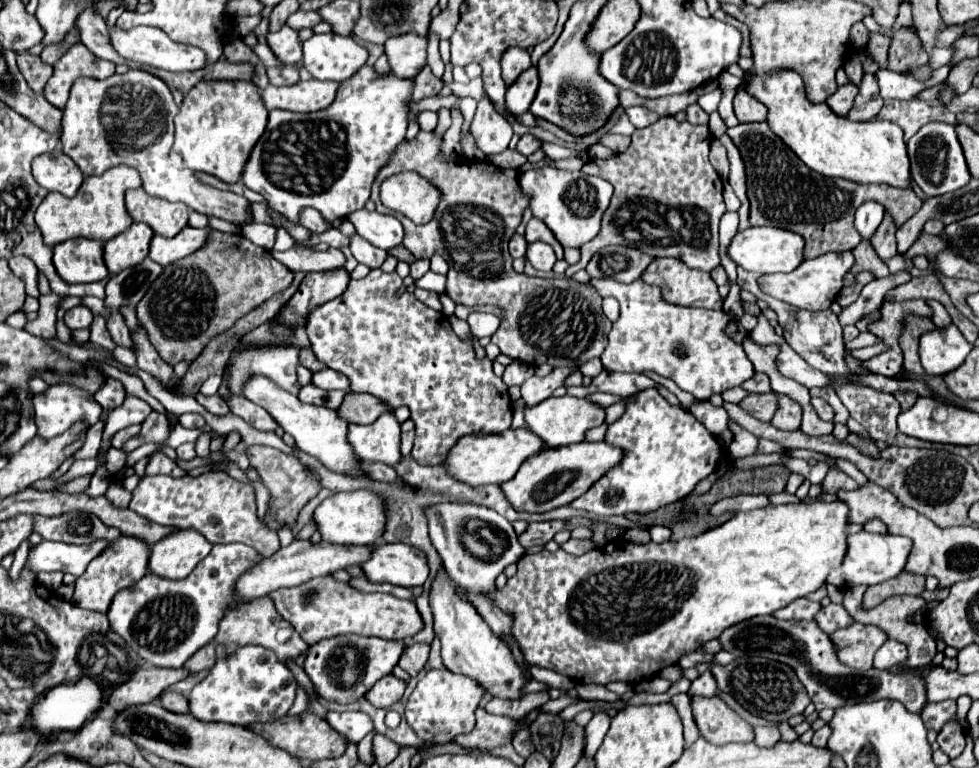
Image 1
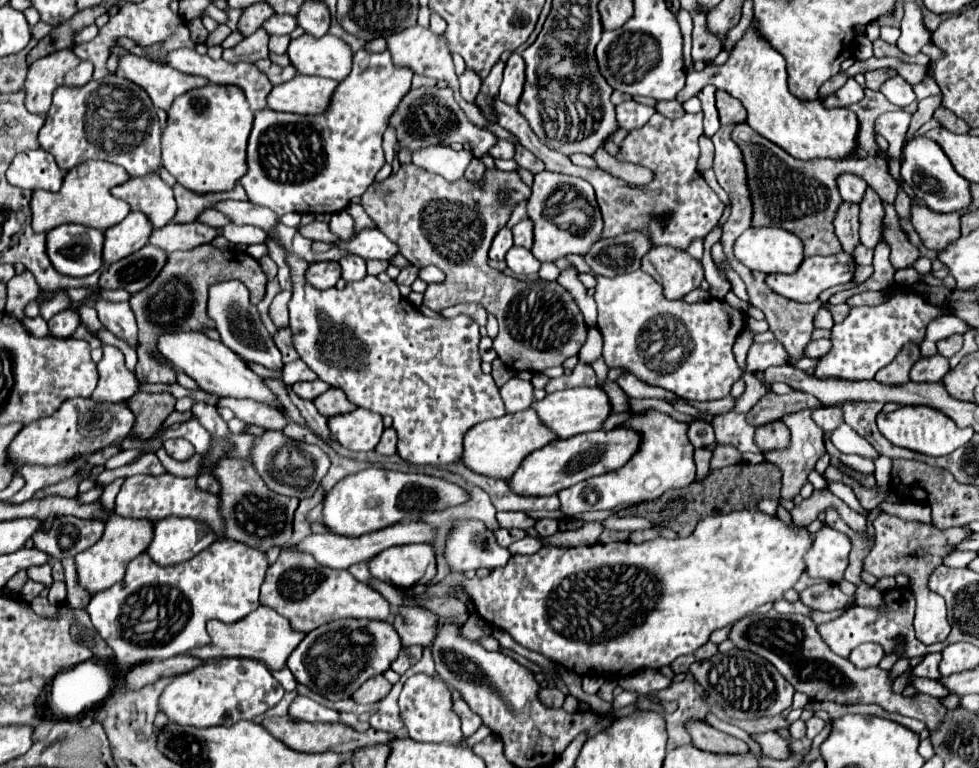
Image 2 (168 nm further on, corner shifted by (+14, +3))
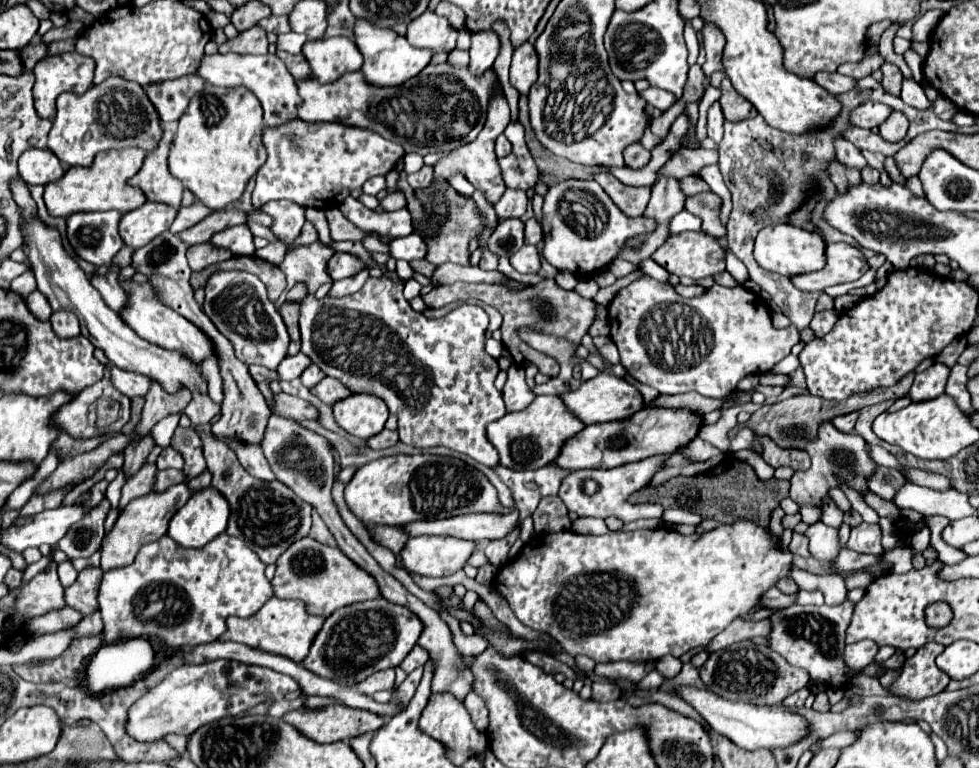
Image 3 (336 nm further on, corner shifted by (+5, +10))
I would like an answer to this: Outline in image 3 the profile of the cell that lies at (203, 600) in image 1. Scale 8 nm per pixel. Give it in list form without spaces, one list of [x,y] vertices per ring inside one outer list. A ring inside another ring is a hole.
[[[221,533],[215,541],[203,549],[183,549],[175,545],[167,535],[155,543],[147,543],[139,549],[135,561],[127,567],[107,571],[99,587],[99,611],[103,619],[103,643],[123,643],[135,637],[155,639],[165,647],[195,647],[201,643],[217,641],[225,633],[225,619],[229,615],[251,617],[271,597],[271,585],[265,577],[263,561],[247,549],[243,539]]]

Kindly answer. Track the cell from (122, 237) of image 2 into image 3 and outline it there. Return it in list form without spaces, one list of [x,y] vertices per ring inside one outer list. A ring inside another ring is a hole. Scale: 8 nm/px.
[[[145,201],[141,207],[121,217],[119,235],[127,247],[139,249],[149,241],[153,241],[163,231],[167,231],[175,215],[177,209],[171,209],[171,205]]]

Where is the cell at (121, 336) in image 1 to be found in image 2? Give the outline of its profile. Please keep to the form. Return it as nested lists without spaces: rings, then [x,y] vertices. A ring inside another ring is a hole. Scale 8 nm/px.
[[[104,344],[104,358],[98,364],[100,380],[96,390],[92,392],[92,398],[96,402],[126,402],[134,392],[138,392],[138,378],[134,372],[130,372],[124,364],[124,354],[114,348]]]

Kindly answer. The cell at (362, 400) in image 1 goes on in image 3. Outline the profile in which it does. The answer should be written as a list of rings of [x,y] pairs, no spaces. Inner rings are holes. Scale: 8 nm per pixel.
[[[325,377],[319,385],[315,385],[311,393],[317,395],[327,405],[335,405],[337,401],[351,397],[351,391],[339,379],[333,379],[333,377]]]

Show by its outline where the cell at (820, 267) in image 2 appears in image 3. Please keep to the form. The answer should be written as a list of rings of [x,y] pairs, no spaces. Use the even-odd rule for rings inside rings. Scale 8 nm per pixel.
[[[829,243],[825,249],[825,267],[813,273],[791,277],[791,283],[803,291],[823,291],[837,283],[857,281],[869,269],[863,253],[847,243]]]

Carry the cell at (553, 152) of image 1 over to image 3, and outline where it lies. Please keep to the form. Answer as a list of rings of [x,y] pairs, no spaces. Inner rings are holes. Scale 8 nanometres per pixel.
[[[425,11],[421,17],[409,23],[407,41],[417,49],[429,49],[431,53],[449,53],[455,49],[457,29],[433,11]]]

